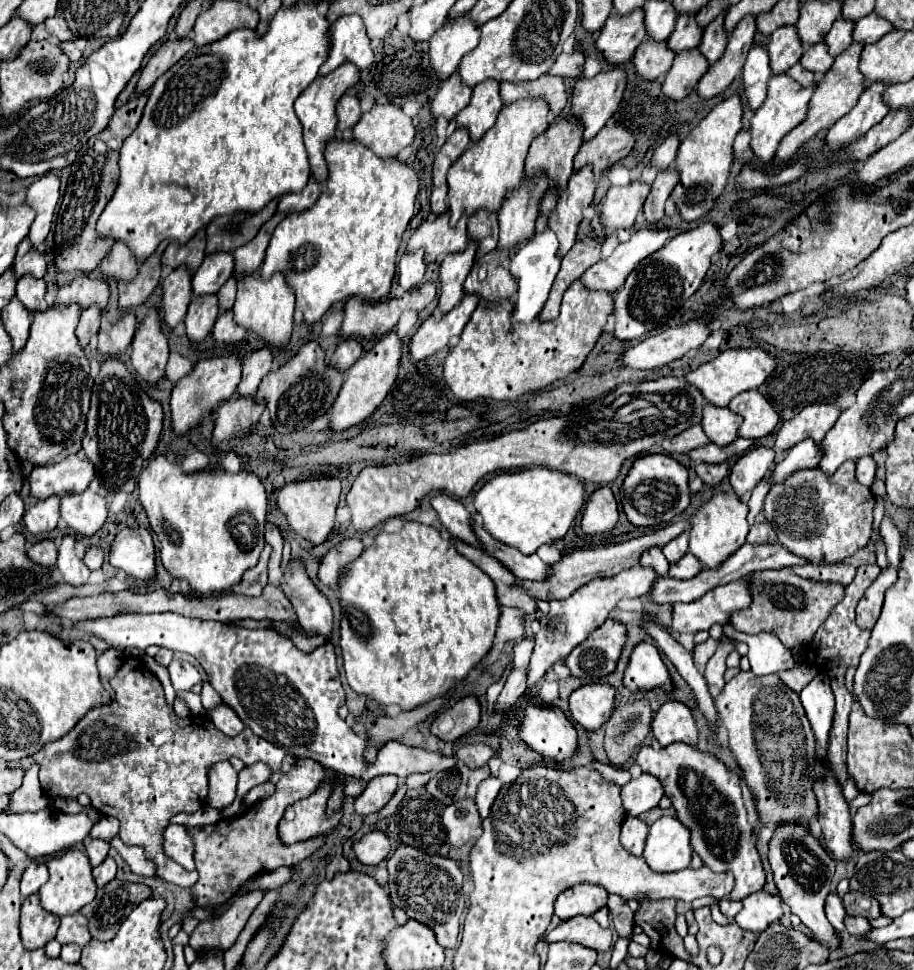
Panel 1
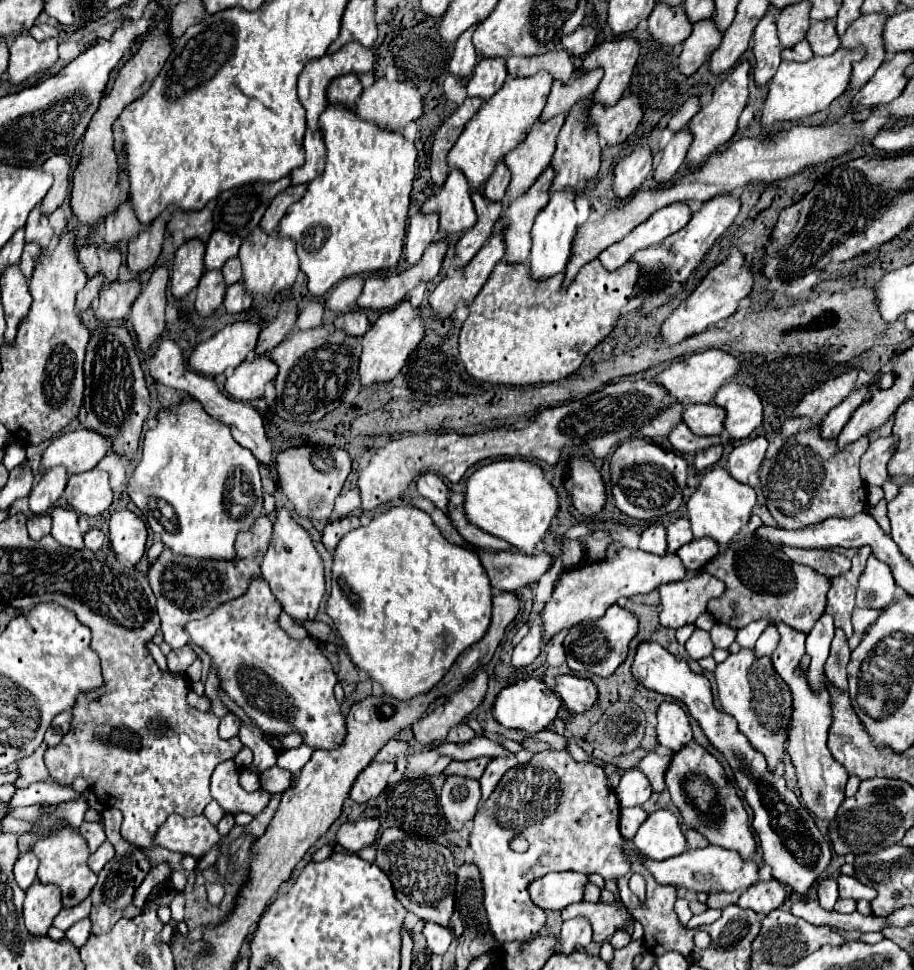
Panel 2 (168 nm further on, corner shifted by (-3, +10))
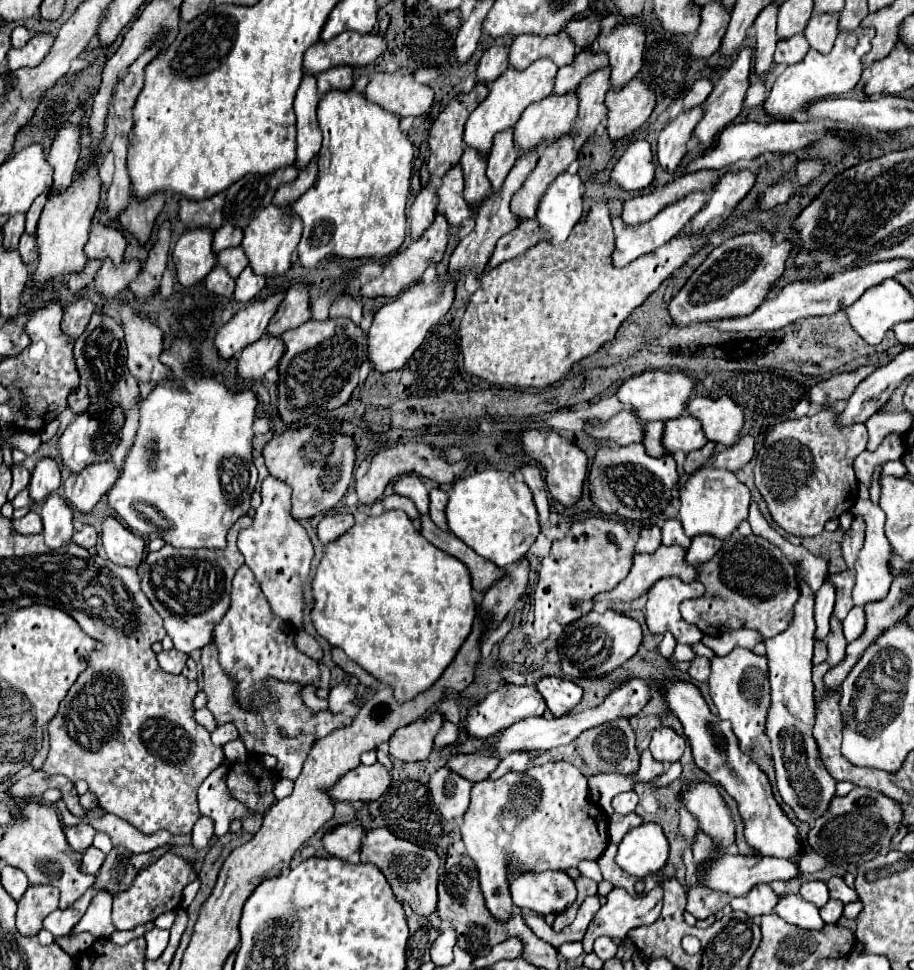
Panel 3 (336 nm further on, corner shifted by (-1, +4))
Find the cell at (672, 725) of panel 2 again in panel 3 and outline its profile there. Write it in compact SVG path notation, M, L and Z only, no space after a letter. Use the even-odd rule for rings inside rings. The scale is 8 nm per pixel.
M659 727L653 731L653 739L649 743L649 751L657 761L667 761L675 763L681 759L683 751L687 747L687 741L677 735L673 727Z

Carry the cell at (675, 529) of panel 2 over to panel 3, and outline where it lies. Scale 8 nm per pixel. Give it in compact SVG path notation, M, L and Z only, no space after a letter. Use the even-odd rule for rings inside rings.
M669 519L663 525L663 545L679 545L683 549L687 549L691 543L691 539L683 533L683 525L677 519Z

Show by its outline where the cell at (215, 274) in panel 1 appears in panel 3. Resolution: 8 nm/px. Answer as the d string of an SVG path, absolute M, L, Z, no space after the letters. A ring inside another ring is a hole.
M223 225L213 235L213 253L219 253L227 247L237 247L241 243L241 239L243 239L243 231L237 231L235 227Z

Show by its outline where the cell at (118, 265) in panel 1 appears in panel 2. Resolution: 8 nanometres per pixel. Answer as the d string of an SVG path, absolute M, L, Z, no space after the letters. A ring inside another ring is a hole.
M129 199L123 201L111 217L105 221L105 241L109 245L119 245L121 241L129 241L141 231L141 223L135 217L135 211L131 209Z

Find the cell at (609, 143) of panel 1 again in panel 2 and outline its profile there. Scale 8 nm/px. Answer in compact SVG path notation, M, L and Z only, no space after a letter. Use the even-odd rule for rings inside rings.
M627 93L617 101L617 105L593 105L589 111L589 123L597 127L599 137L607 145L623 143L639 125L643 117L643 107L639 95Z

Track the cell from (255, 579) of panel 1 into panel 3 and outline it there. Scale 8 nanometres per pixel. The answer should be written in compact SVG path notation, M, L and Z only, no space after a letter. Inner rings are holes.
M251 517L239 519L227 535L227 547L221 551L189 551L165 545L159 551L149 553L143 561L143 593L151 601L153 609L161 615L167 637L171 637L177 651L191 653L193 649L203 649L211 641L211 629L231 605L233 575L243 565L243 555L237 549L237 535L251 523Z

